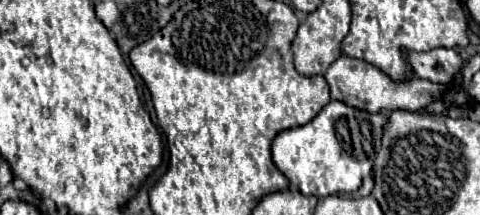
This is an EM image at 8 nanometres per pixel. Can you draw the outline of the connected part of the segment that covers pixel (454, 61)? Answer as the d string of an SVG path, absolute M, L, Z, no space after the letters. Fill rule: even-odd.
M437 47L427 53L407 53L413 75L433 83L449 83L463 67L463 59L455 49Z

